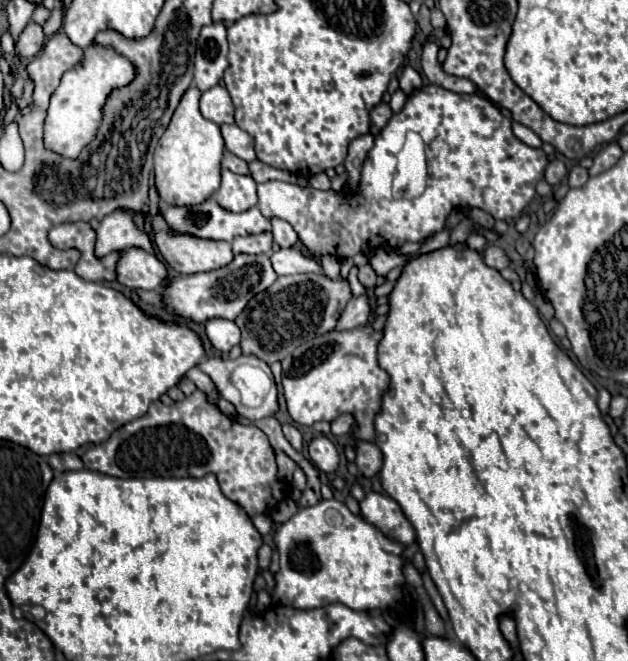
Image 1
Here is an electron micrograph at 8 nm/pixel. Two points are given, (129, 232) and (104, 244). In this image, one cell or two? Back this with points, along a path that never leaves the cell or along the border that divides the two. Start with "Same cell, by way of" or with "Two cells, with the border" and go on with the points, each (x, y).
Same cell, by way of (124, 242)

